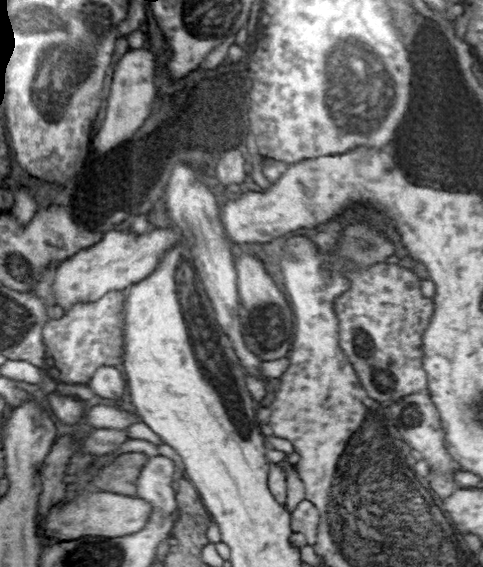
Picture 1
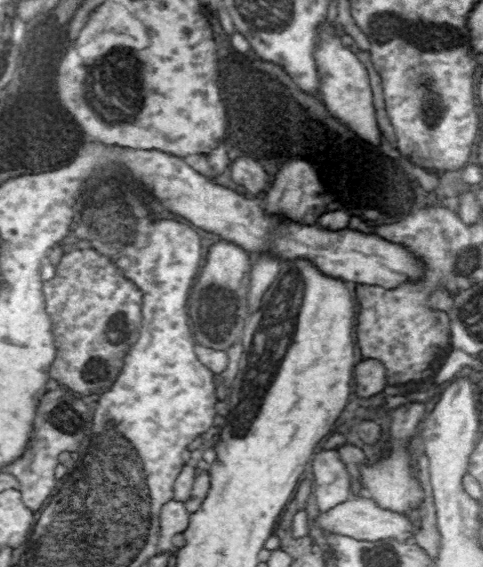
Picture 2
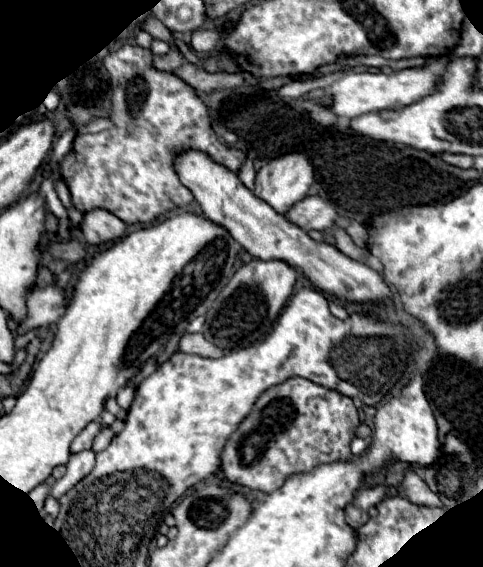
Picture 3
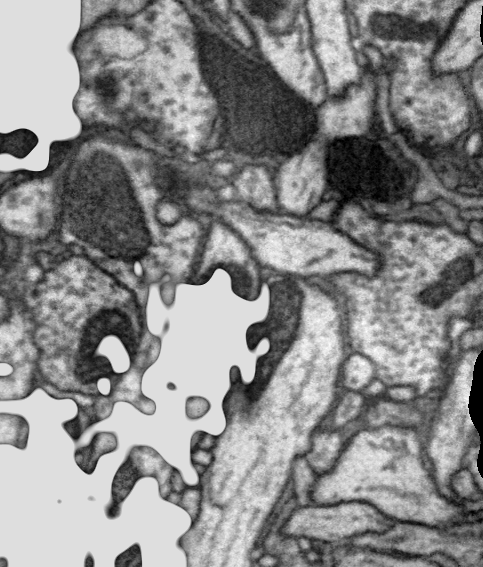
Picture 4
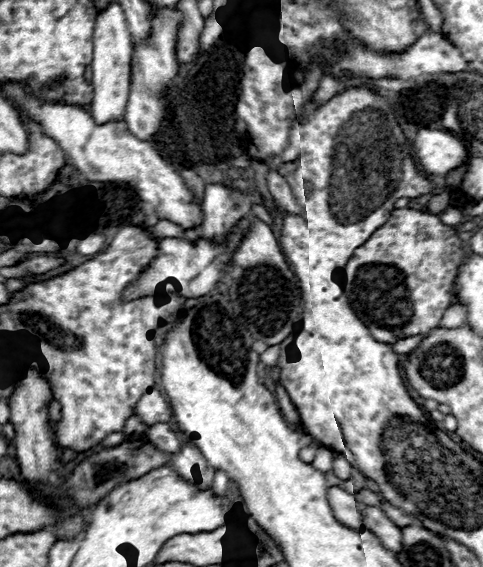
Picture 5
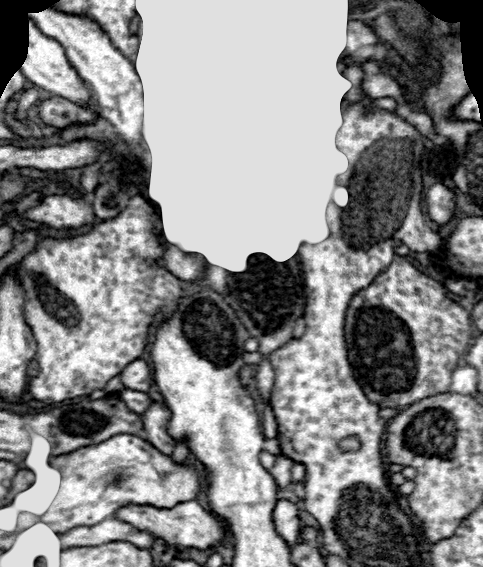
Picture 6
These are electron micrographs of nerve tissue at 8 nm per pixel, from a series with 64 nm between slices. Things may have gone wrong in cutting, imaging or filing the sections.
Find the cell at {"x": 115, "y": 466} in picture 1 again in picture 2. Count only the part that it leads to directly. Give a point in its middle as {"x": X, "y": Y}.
{"x": 351, "y": 456}

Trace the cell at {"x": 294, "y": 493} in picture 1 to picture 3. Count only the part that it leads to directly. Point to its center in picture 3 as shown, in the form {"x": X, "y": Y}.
{"x": 102, "y": 441}

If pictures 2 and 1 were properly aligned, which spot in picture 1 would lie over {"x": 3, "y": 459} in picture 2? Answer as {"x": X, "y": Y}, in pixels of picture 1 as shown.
{"x": 476, "y": 459}

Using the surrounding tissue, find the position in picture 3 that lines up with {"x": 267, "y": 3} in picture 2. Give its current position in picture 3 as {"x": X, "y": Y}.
{"x": 467, "y": 122}

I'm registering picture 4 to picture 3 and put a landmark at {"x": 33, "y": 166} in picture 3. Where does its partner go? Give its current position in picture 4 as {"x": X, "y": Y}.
{"x": 443, "y": 401}

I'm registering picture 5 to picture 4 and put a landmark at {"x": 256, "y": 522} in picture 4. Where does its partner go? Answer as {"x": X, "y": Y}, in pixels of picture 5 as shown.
{"x": 270, "y": 531}

